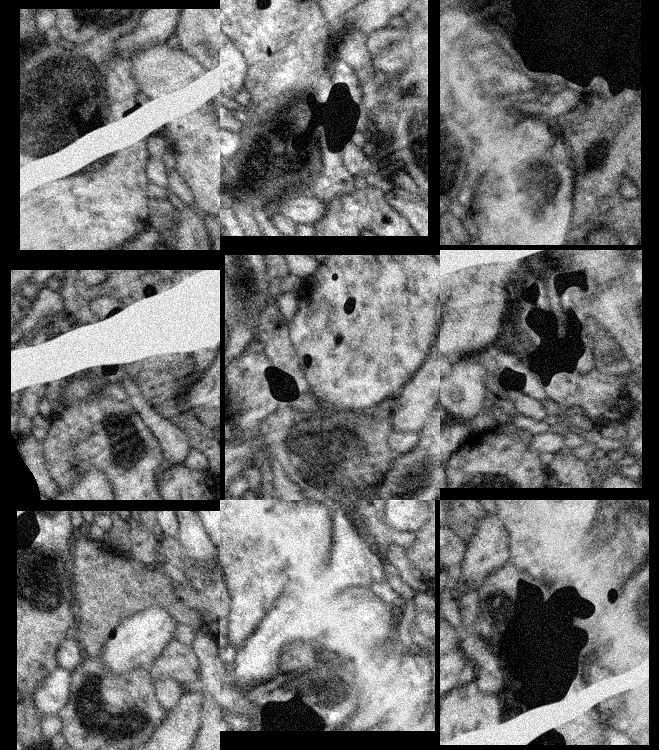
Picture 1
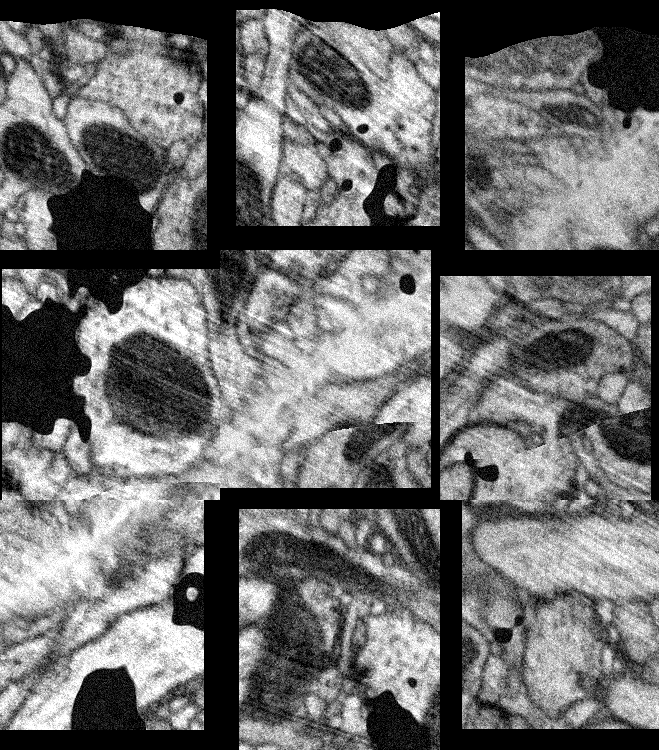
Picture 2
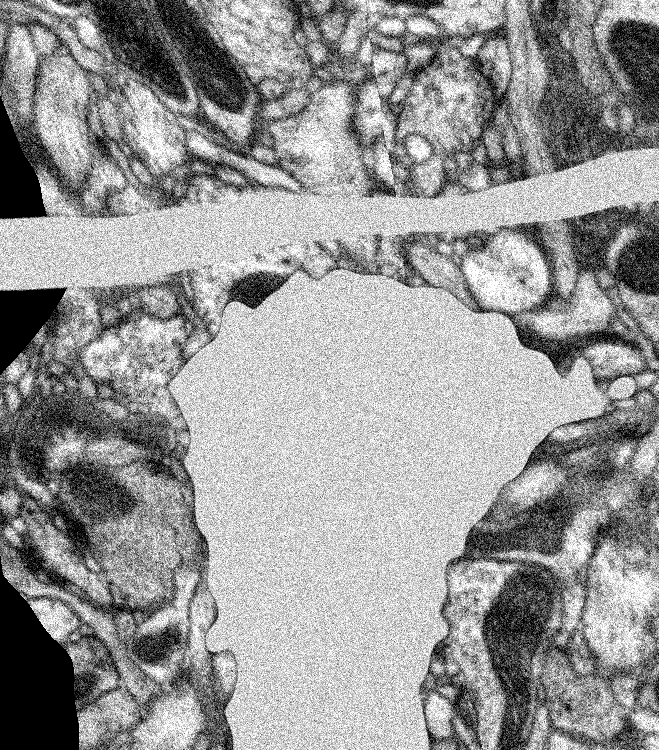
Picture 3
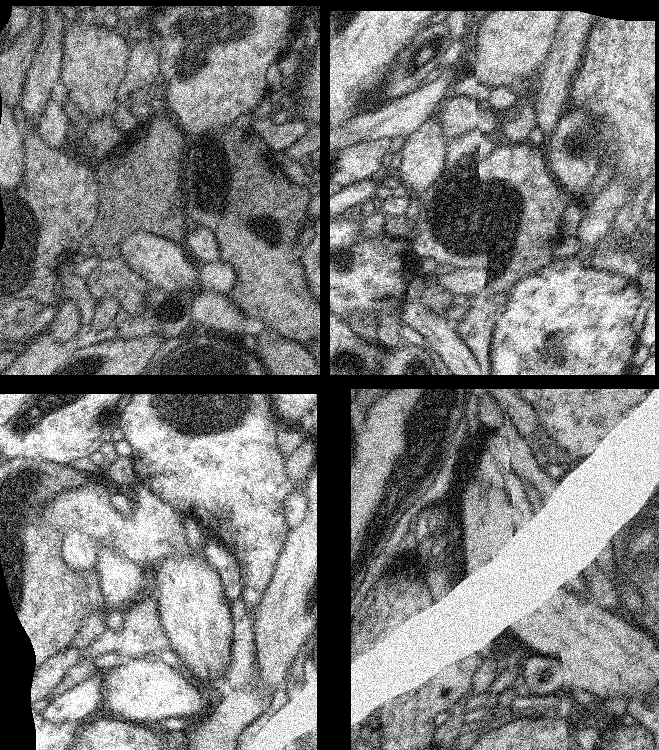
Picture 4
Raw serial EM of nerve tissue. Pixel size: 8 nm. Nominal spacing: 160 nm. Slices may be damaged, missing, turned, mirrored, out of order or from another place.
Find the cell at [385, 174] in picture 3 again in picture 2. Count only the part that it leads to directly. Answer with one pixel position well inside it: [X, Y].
[290, 198]

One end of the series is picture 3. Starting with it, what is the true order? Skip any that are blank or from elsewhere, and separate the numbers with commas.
3, 2, 4, 1

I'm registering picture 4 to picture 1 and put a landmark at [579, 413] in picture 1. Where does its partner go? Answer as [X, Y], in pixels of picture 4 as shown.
[437, 717]

